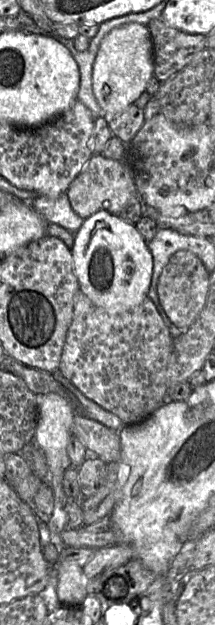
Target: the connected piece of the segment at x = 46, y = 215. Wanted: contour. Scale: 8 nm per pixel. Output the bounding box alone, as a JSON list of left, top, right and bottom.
[24,192,84,234]

